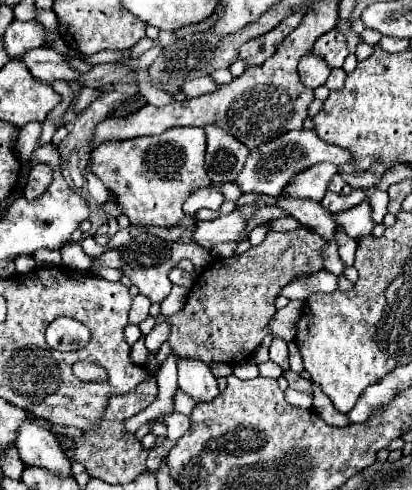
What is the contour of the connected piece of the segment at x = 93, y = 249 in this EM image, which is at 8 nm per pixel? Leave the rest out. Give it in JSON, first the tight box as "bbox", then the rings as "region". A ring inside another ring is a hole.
{"bbox":[81,238,109,256],"region":[[[85,238],[83,242],[81,242],[81,248],[83,248],[83,252],[87,252],[89,256],[99,256],[99,254],[103,254],[103,252],[107,252],[109,248],[107,246],[101,246],[101,244],[97,244],[95,242],[95,238]]]}

